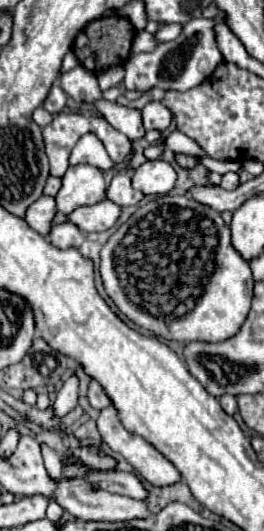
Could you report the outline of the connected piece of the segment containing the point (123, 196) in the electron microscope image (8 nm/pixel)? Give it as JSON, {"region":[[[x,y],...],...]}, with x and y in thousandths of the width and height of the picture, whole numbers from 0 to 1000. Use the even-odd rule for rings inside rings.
{"region":[[[436,326],[405,352],[405,375],[451,390],[481,390],[519,386],[542,375],[542,363],[496,352],[496,333],[481,326]]]}

